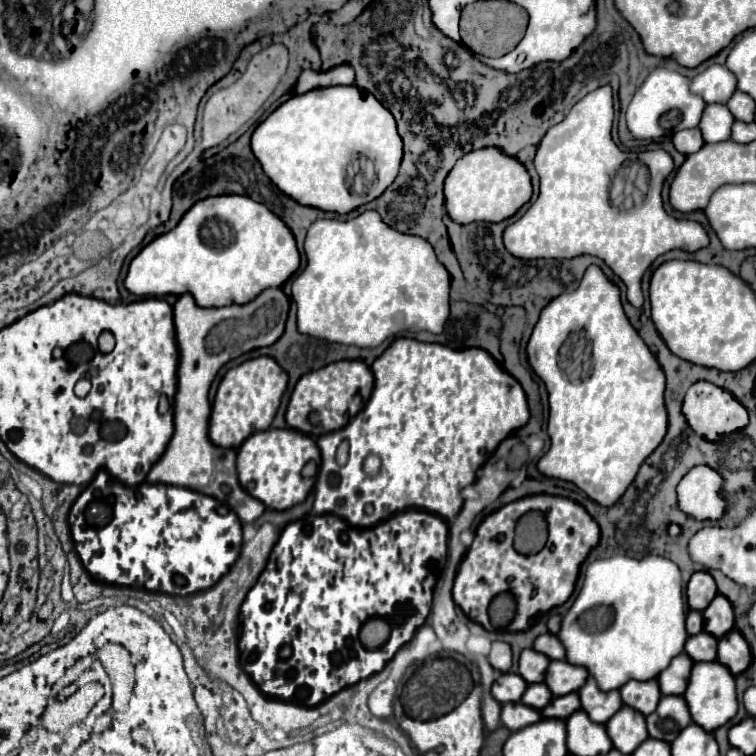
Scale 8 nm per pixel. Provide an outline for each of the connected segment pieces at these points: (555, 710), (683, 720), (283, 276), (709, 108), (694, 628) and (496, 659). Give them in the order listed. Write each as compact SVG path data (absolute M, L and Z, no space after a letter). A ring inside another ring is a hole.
M568 693L564 697L554 697L550 705L542 709L542 717L554 717L554 719L568 719L576 709L580 709L580 697L578 693Z
M664 695L656 711L646 717L646 723L650 737L670 743L676 739L676 733L680 733L680 729L692 723L688 703L680 695Z
M218 195L196 201L180 223L146 245L130 263L124 285L140 297L184 295L192 293L200 307L224 307L232 303L248 303L268 287L280 287L300 267L300 251L288 225L266 205L246 195Z
M710 103L710 105L706 105L698 127L704 133L706 143L720 143L720 141L730 139L732 123L734 123L734 117L726 105Z
M690 611L688 617L686 617L686 629L690 635L696 635L704 629L704 619L702 619L702 613L700 611Z
M494 641L492 651L488 655L488 661L490 661L490 665L494 669L506 673L510 669L510 665L512 665L512 649L510 649L510 645L504 643L504 641Z

